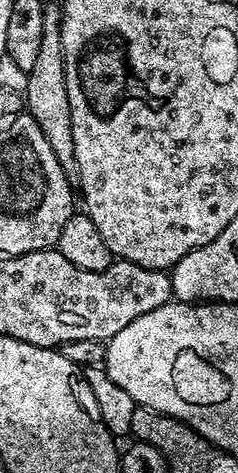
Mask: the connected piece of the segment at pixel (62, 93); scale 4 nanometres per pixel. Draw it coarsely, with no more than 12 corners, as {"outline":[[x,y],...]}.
{"outline":[[38,51],[23,84],[37,120],[57,164],[79,169],[65,85],[64,53]]}

